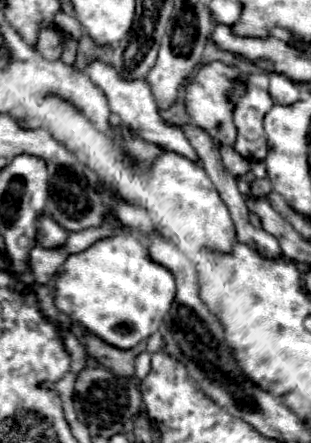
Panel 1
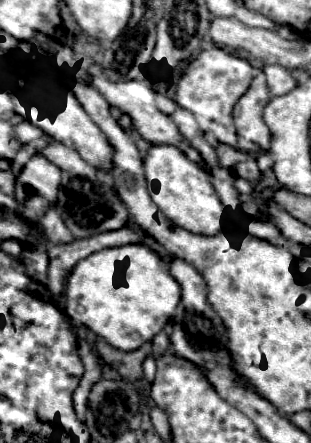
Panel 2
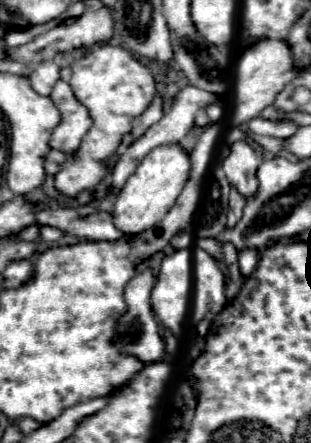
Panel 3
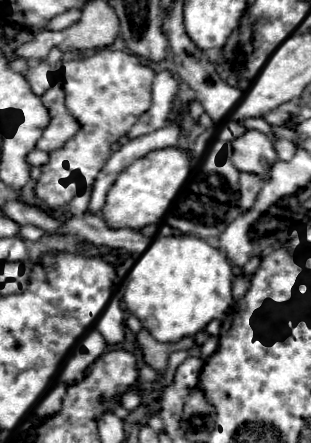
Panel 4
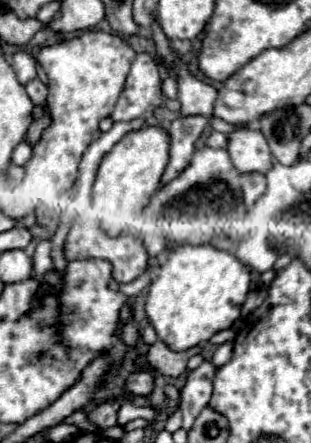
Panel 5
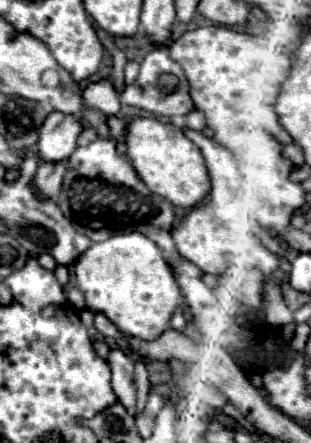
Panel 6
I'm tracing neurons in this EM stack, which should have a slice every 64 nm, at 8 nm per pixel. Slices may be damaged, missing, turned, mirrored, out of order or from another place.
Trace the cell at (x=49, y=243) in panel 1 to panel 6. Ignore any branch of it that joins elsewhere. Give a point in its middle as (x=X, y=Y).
(x=47, y=179)

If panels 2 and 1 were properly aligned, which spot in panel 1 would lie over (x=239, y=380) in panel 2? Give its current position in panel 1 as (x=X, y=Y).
(x=229, y=377)

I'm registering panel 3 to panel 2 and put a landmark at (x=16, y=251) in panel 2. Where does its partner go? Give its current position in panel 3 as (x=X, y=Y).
(x=269, y=246)

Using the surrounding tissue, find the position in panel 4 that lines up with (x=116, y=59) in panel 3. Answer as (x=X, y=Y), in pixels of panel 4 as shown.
(x=117, y=67)

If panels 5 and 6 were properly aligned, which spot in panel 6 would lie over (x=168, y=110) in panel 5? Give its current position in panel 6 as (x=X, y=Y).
(x=131, y=106)

